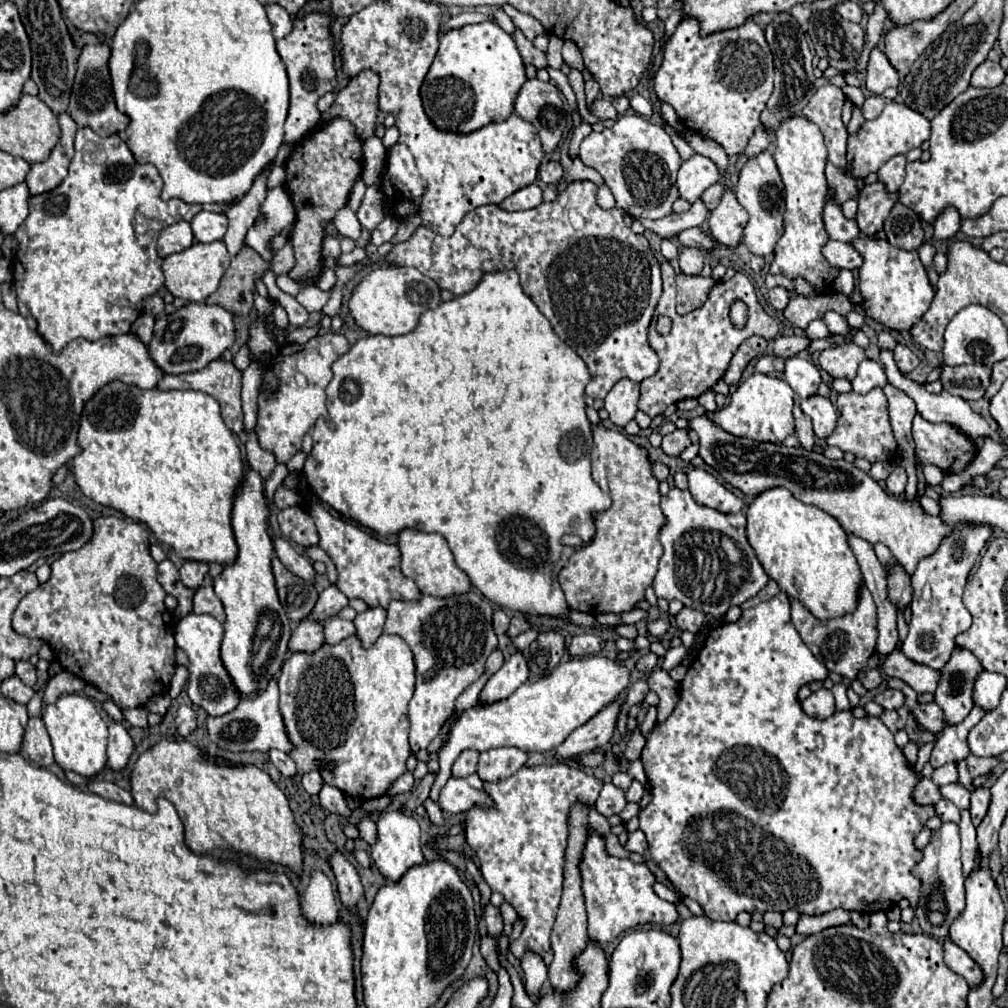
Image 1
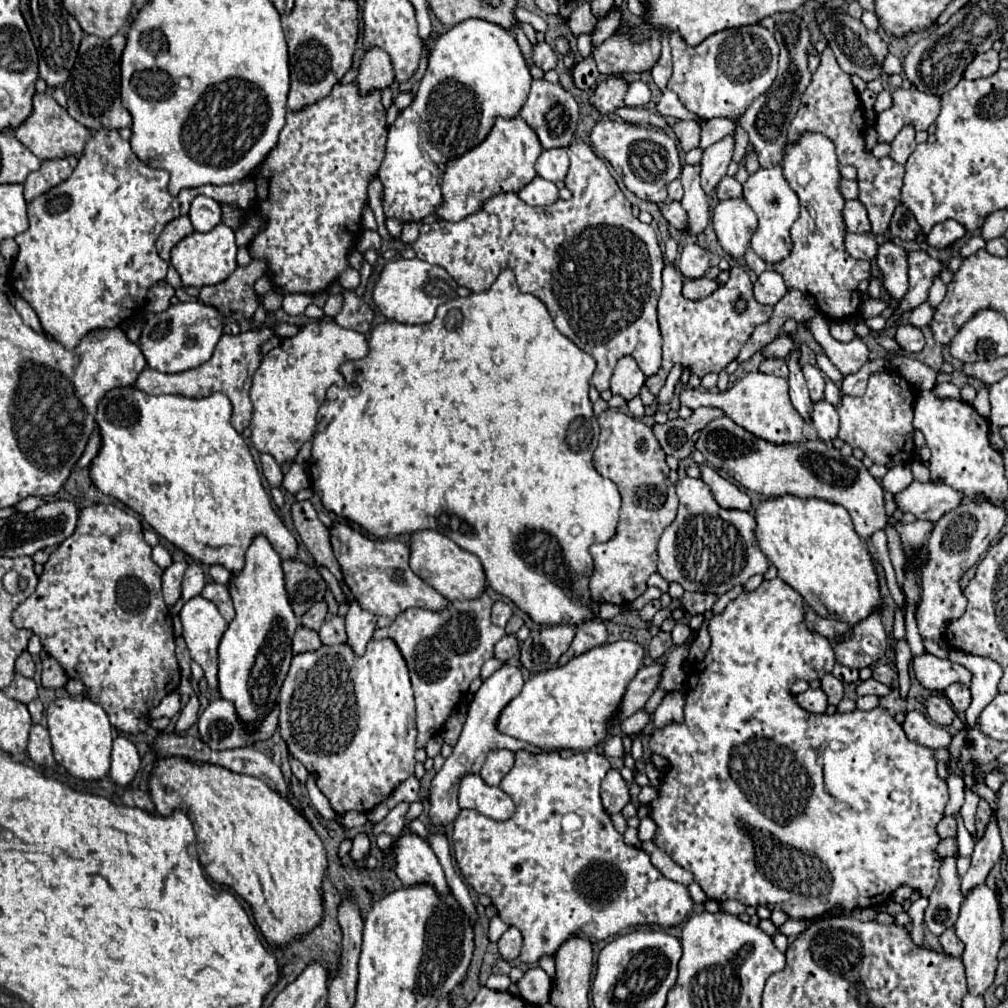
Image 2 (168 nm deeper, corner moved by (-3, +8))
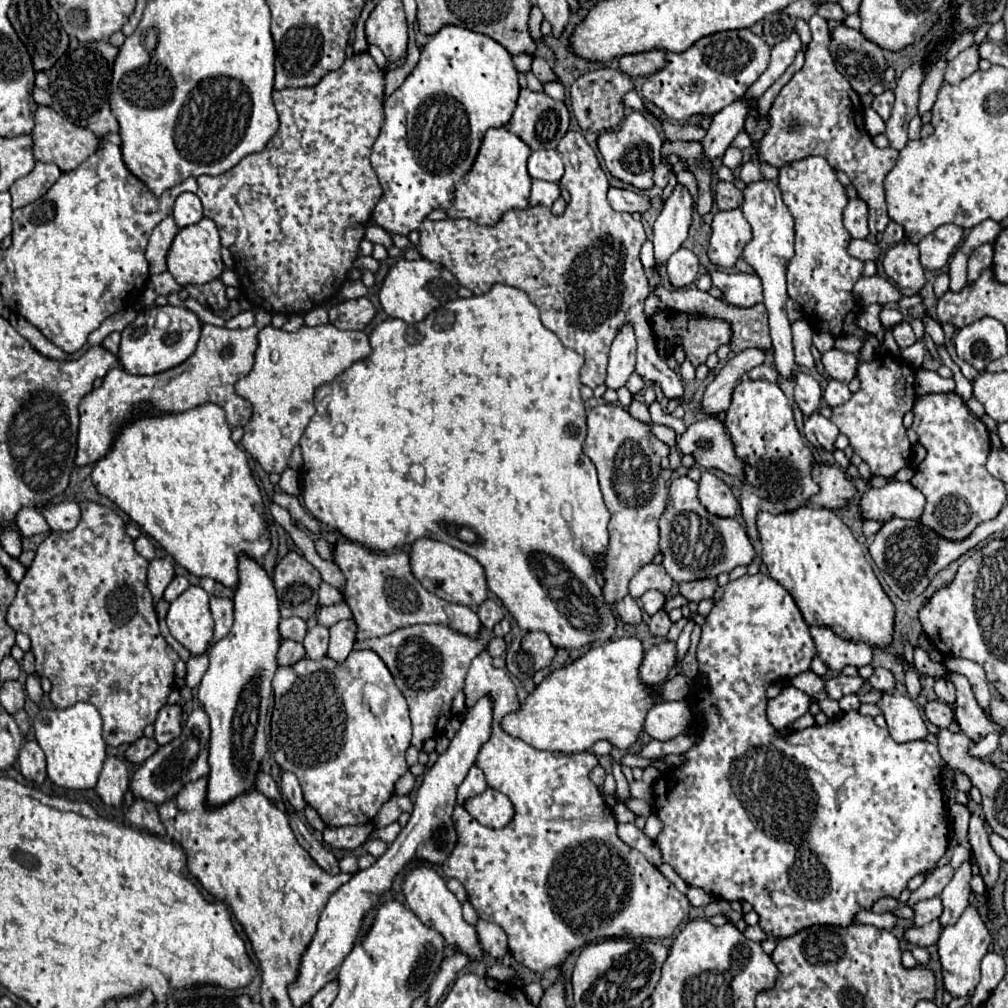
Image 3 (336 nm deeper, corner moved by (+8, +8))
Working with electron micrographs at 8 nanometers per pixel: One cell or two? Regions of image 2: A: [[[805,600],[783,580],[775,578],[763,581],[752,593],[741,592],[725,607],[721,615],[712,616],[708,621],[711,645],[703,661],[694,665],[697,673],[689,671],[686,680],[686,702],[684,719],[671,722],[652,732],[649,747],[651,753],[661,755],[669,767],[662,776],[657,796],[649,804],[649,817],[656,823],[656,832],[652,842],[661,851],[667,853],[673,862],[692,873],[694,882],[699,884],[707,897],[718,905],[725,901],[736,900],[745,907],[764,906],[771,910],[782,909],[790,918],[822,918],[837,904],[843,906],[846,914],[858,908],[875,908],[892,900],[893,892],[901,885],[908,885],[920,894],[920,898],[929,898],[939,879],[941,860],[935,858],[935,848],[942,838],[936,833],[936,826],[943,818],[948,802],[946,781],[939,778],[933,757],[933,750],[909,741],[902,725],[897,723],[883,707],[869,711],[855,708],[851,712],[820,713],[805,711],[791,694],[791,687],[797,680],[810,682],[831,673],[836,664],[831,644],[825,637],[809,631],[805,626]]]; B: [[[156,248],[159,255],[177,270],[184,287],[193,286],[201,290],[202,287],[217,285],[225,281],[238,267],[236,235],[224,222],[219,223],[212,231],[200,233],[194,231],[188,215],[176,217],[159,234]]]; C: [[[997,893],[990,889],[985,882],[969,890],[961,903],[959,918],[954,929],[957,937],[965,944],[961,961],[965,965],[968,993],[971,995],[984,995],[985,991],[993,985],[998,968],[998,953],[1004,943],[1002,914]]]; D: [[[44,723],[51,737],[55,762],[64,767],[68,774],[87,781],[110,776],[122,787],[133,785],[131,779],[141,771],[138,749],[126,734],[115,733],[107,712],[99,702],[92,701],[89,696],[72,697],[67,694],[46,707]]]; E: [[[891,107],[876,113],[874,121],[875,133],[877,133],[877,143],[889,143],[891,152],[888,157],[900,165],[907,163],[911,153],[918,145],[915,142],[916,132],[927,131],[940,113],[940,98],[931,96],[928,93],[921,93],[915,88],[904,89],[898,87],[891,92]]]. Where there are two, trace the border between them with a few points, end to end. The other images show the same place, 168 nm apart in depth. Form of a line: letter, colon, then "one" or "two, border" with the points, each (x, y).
A: one
B: two, border (194, 232), (187, 234), (169, 252), (170, 261)
C: one
D: two, border (115, 733), (111, 741), (108, 775)
E: two, border (916, 131), (909, 125), (906, 125), (890, 143)

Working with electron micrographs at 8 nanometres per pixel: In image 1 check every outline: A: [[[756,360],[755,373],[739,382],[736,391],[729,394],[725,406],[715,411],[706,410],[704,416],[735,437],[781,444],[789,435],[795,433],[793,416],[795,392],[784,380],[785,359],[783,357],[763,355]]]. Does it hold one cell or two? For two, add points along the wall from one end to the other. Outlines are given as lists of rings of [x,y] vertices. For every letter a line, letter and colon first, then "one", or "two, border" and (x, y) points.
A: two, border (755, 372), (763, 372), (783, 379)

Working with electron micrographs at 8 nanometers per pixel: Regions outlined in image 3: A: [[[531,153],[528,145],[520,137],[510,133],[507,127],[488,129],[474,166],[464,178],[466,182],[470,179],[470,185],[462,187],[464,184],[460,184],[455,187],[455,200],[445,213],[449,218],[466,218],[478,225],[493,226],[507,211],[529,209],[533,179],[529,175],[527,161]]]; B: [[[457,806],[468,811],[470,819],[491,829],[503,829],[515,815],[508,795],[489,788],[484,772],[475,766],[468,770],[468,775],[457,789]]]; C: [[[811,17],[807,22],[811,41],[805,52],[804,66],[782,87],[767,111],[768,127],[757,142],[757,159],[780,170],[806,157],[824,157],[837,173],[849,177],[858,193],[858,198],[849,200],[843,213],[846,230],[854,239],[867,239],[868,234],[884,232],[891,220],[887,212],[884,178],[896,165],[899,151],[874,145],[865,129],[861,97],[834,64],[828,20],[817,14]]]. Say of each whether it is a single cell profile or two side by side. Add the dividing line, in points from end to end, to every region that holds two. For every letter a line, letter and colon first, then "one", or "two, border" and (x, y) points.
A: one
B: two, border (489, 788), (469, 798), (462, 807)
C: two, border (858, 198), (861, 198), (867, 205), (867, 221), (870, 233)

